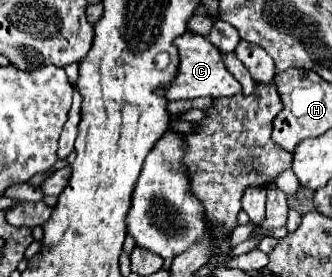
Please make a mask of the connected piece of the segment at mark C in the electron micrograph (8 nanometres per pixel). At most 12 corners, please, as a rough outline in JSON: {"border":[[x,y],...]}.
{"border":[[206,37],[175,38],[177,76],[167,100],[241,92]]}

